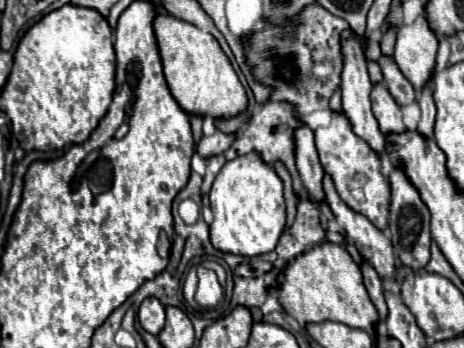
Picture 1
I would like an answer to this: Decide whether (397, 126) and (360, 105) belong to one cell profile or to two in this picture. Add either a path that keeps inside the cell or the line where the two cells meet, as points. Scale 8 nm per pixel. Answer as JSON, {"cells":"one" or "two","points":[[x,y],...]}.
{"cells":"two","points":[[374,84],[370,94],[372,110],[375,119],[377,119],[378,121],[379,129],[381,129],[383,135],[385,136]]}

